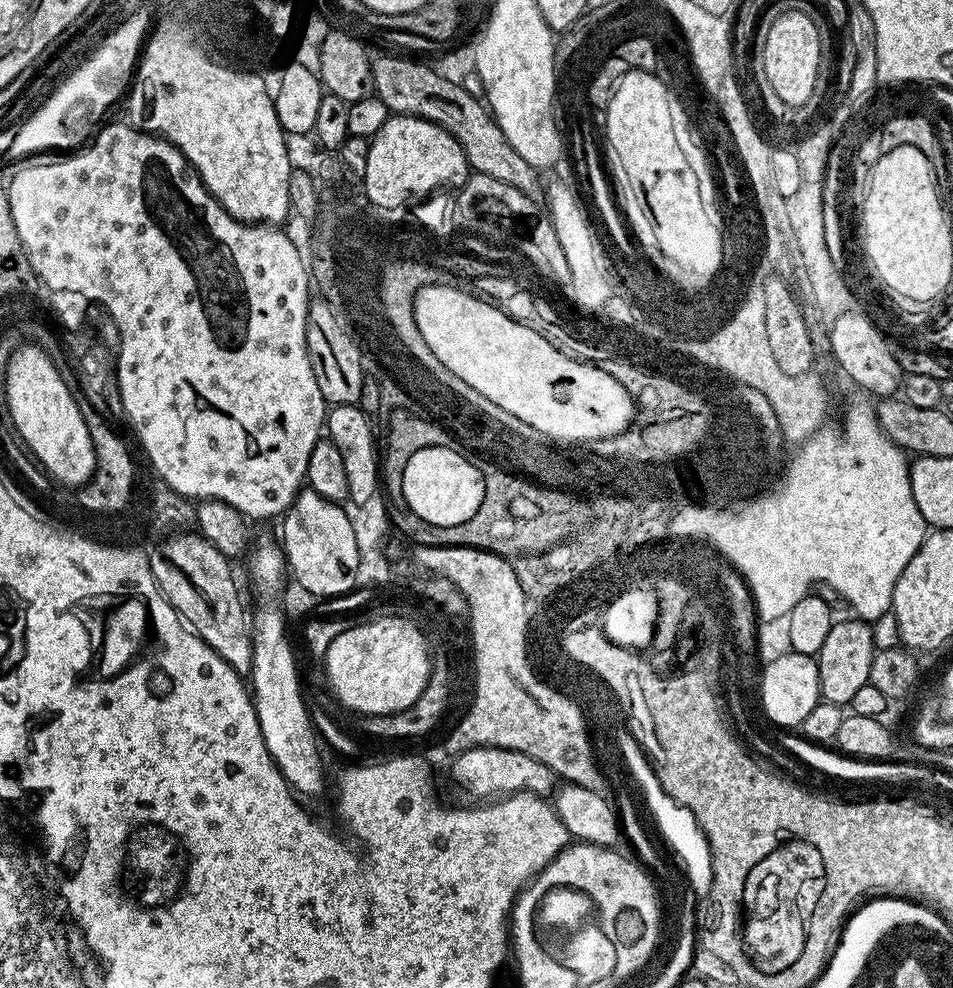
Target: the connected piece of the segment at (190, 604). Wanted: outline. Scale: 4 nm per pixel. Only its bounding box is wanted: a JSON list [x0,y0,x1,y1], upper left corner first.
[147,530,253,676]

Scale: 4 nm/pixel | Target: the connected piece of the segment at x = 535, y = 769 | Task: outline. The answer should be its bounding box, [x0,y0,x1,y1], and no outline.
[452,747,558,800]

